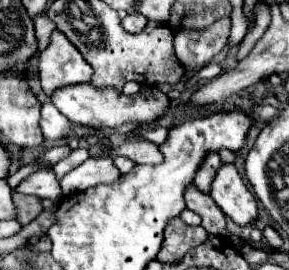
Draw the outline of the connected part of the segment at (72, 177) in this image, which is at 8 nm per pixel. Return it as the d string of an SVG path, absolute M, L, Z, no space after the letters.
M89 157L83 165L69 171L63 179L59 179L63 195L85 191L97 183L111 183L117 181L121 173L115 169L109 157Z

